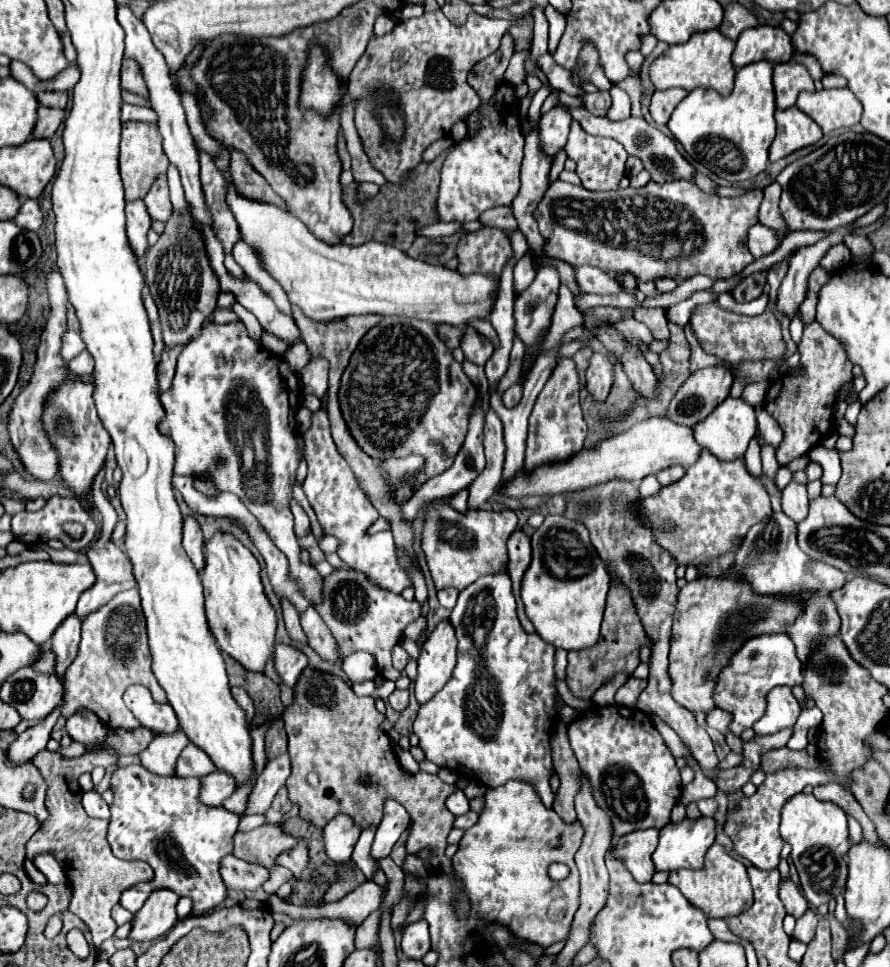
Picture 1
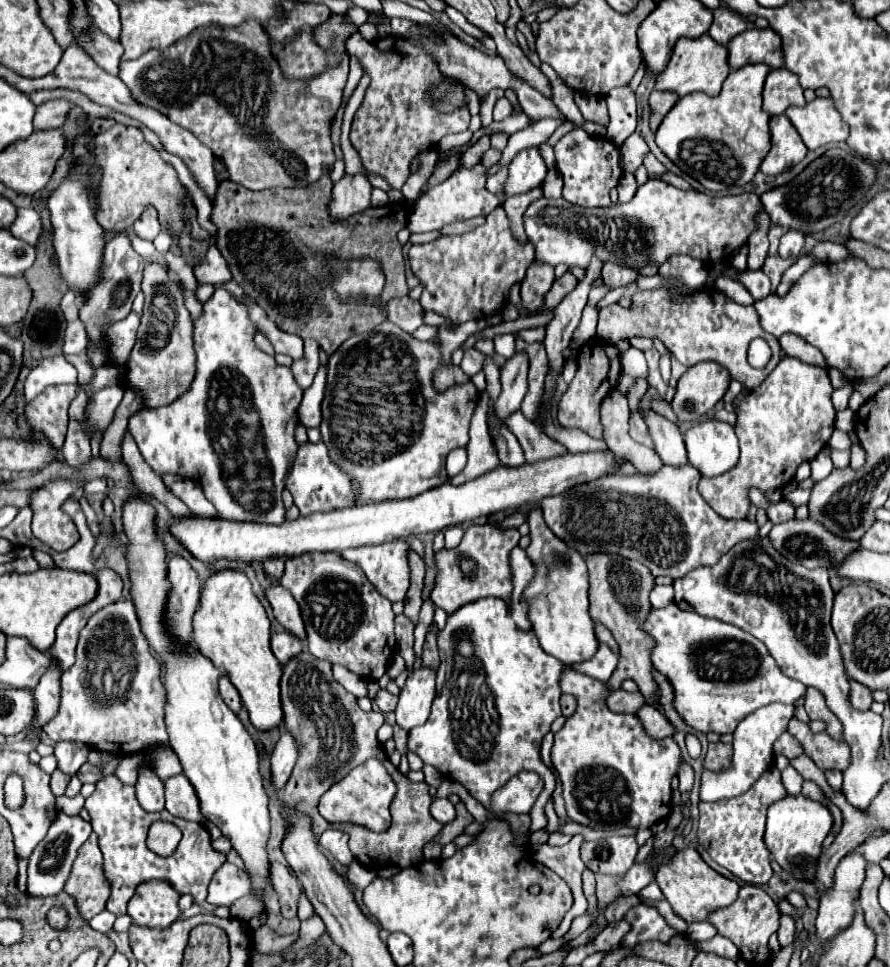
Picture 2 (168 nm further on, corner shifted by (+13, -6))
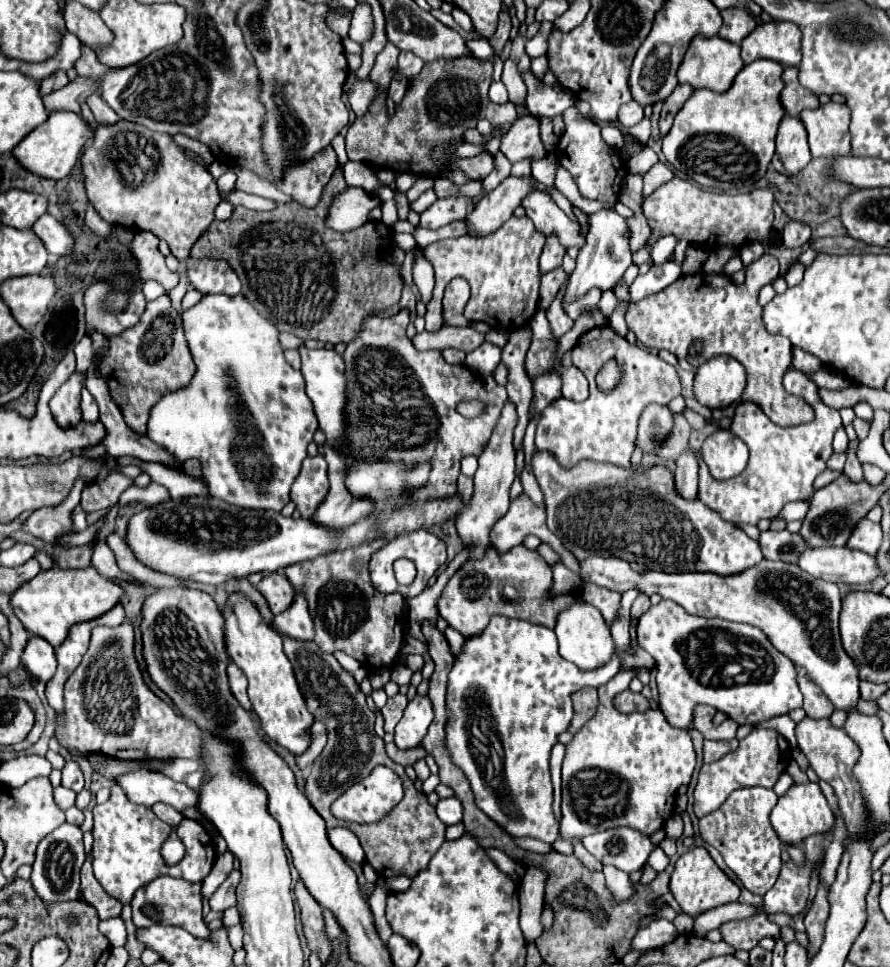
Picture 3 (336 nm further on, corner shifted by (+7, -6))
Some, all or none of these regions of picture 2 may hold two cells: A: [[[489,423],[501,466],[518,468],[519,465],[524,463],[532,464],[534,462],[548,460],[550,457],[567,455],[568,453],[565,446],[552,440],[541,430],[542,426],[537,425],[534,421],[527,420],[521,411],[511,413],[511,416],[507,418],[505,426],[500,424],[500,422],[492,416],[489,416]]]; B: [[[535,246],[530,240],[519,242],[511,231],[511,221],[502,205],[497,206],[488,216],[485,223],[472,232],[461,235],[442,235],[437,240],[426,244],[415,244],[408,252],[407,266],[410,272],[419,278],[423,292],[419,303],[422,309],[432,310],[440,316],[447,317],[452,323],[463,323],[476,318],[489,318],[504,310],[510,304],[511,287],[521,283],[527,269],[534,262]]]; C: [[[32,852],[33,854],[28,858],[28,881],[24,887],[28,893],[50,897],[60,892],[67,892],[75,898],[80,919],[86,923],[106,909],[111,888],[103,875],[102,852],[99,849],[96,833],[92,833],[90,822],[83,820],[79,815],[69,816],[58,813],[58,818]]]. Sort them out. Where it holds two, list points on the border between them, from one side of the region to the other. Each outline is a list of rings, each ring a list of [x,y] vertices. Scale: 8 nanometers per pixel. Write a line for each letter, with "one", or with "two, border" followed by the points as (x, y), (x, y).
A: two, border (504, 426), (510, 429), (518, 441), (526, 462)
B: one
C: two, border (91, 832), (77, 850), (70, 873), (63, 886), (64, 890)

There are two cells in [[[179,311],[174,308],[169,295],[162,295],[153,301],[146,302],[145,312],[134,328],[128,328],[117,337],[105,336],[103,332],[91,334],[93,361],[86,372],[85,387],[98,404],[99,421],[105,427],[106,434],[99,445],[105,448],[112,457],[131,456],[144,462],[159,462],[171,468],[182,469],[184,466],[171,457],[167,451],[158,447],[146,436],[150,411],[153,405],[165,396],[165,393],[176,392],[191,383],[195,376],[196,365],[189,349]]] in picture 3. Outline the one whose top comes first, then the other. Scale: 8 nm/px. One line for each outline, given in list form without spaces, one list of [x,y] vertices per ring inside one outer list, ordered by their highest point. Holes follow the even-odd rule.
[[[162,295],[146,302],[145,312],[136,327],[109,338],[110,346],[101,363],[101,374],[126,424],[138,436],[146,436],[152,406],[165,393],[185,388],[195,376],[196,365],[181,321],[169,295]]]
[[[96,331],[91,334],[90,338],[92,340],[93,361],[89,365],[89,369],[87,369],[85,375],[85,387],[87,387],[87,390],[93,395],[93,399],[95,399],[98,404],[100,414],[99,421],[103,424],[103,427],[105,427],[106,430],[105,437],[100,440],[99,445],[105,448],[106,453],[115,458],[118,456],[131,456],[131,458],[144,460],[144,462],[159,462],[166,466],[171,466],[171,468],[184,468],[179,461],[176,461],[176,459],[171,457],[167,451],[158,447],[158,445],[153,443],[152,440],[149,440],[147,436],[138,436],[136,432],[133,432],[133,430],[128,427],[121,410],[116,402],[113,401],[113,398],[109,393],[107,382],[105,382],[104,377],[102,377],[101,374],[101,363],[104,363],[104,356],[108,353],[110,346],[109,337],[105,336],[103,332]]]

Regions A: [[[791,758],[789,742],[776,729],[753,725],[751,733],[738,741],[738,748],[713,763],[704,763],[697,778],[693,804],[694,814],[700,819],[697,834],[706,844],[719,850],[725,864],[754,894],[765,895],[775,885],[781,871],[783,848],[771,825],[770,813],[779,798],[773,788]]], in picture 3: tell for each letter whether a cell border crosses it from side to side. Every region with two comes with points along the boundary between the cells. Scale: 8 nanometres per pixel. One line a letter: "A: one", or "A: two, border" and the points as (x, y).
A: two, border (772, 789), (761, 785), (740, 787), (734, 790), (719, 807), (699, 818)

